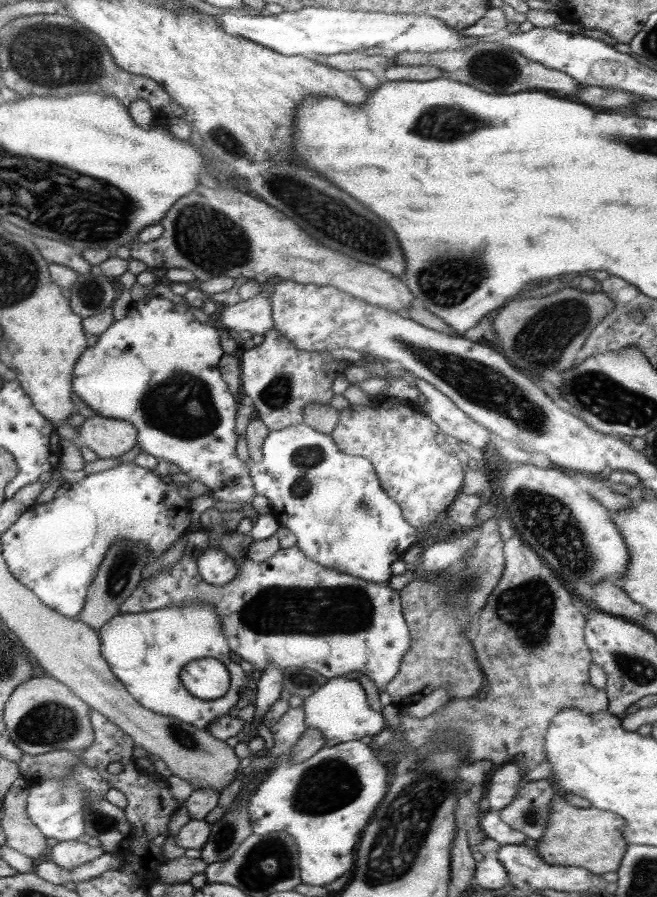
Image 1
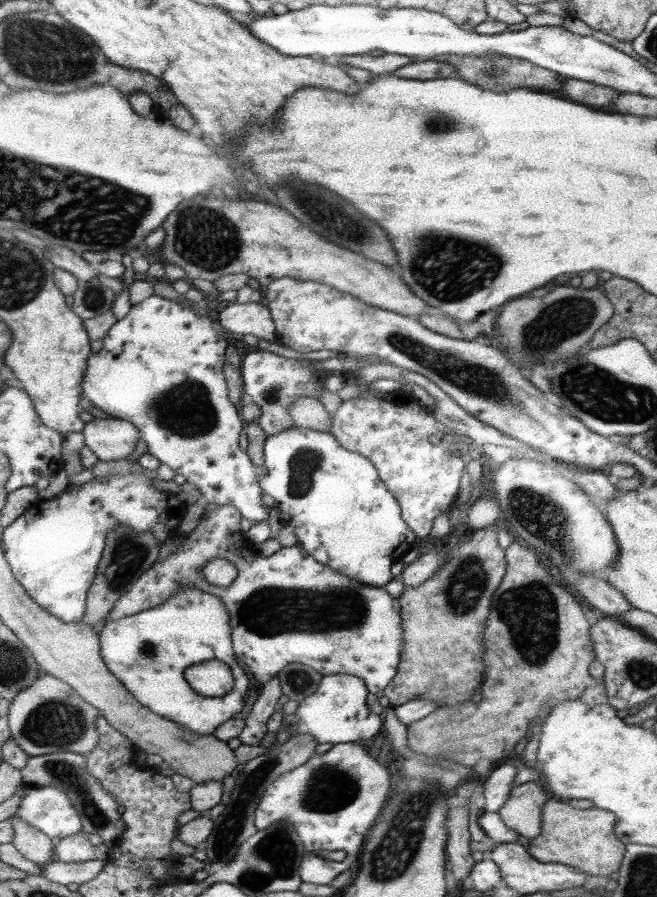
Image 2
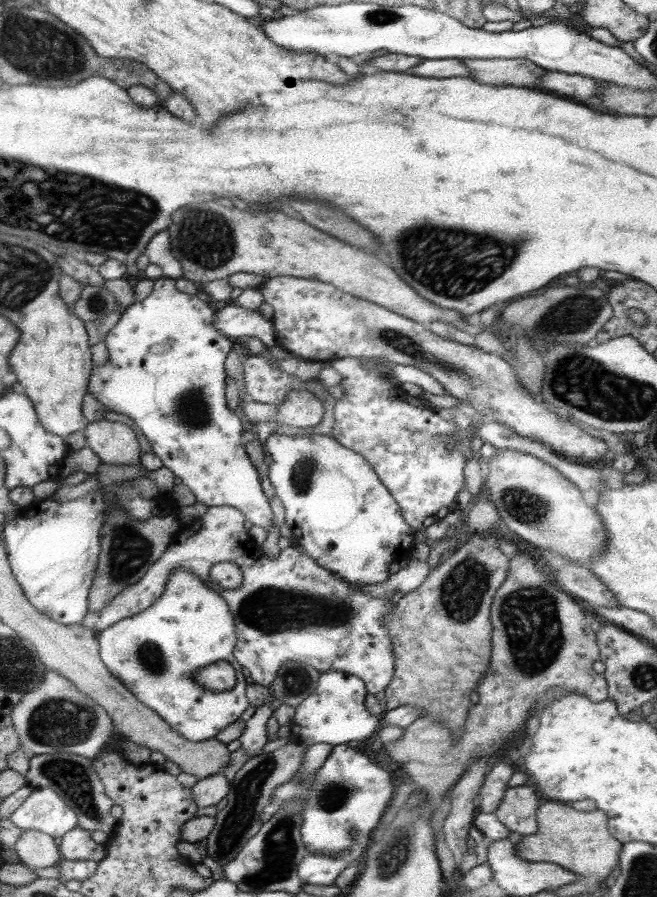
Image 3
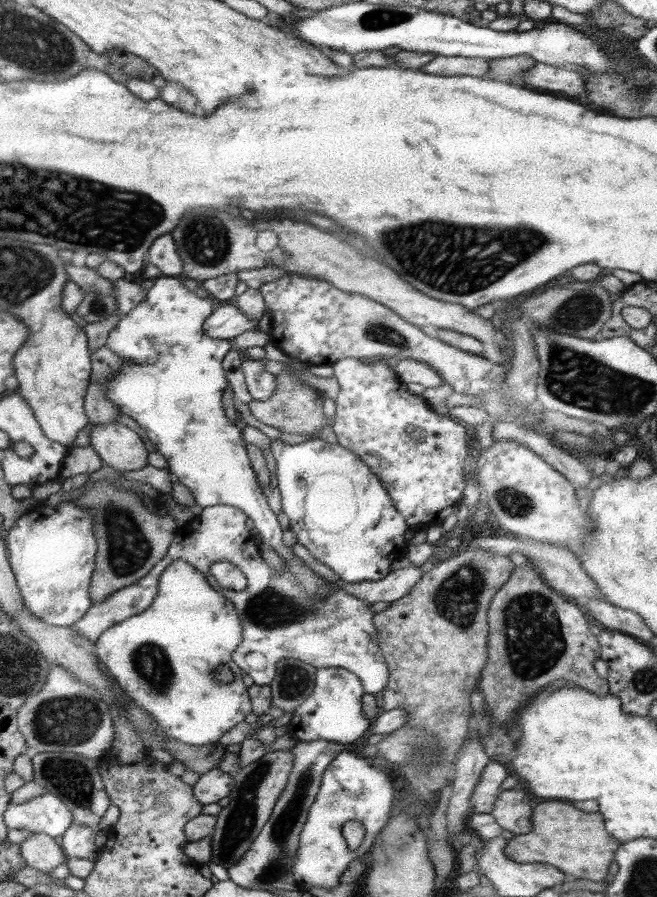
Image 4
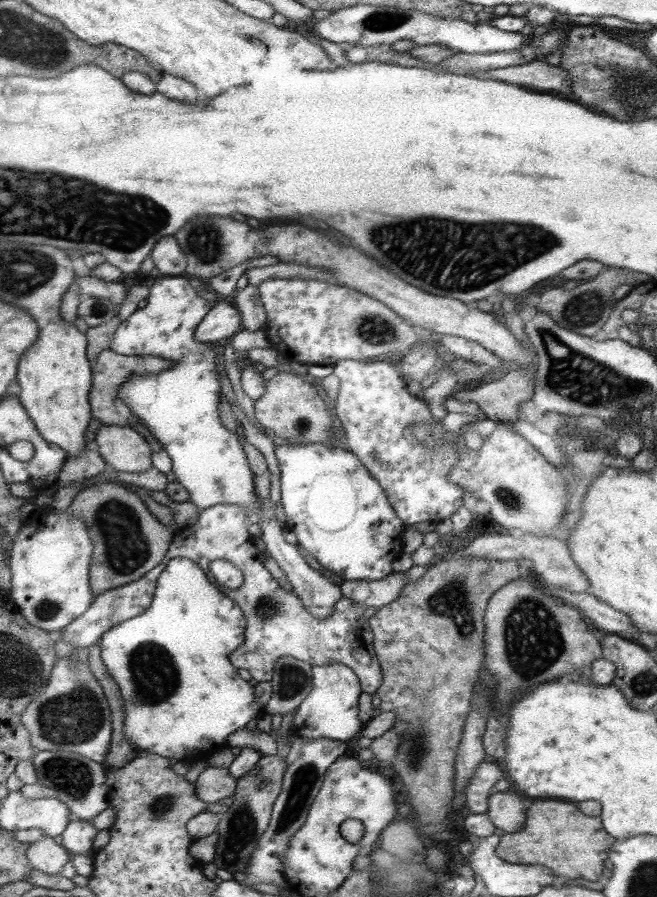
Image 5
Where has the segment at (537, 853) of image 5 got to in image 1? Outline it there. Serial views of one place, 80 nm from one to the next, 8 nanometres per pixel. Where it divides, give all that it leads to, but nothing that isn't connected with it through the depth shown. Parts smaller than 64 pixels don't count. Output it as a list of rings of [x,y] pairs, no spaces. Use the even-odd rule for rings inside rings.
[[[557,792],[552,796],[549,823],[534,850],[552,866],[574,865],[600,876],[617,872],[627,849],[627,842],[622,836],[624,827],[625,820],[619,814],[592,806],[572,806],[564,794]]]

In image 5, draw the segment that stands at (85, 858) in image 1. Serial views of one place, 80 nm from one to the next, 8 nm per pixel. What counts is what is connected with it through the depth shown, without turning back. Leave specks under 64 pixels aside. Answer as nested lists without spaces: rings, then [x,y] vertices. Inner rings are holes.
[[[73,818],[69,821],[62,835],[61,845],[73,855],[93,856],[93,840],[98,830],[91,821]]]

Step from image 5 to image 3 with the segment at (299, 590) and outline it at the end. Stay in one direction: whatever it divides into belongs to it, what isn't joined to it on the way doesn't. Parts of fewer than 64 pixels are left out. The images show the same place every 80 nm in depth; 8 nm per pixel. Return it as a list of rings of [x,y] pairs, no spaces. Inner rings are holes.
[[[164,276],[155,279],[153,291],[150,295],[140,302],[136,301],[134,304],[131,304],[124,313],[121,313],[118,322],[108,331],[104,340],[108,349],[108,360],[105,362],[105,365],[99,367],[93,366],[89,376],[87,393],[94,396],[96,400],[100,400],[100,403],[108,411],[128,416],[140,428],[146,441],[150,443],[151,451],[162,461],[163,467],[168,468],[175,477],[181,478],[182,484],[185,484],[191,489],[198,502],[208,507],[233,506],[245,516],[246,520],[249,520],[256,526],[260,526],[260,528],[264,528],[264,532],[268,535],[270,529],[273,528],[272,522],[274,522],[274,515],[272,514],[272,509],[270,509],[269,499],[264,495],[264,491],[262,491],[260,485],[263,480],[259,477],[250,458],[248,458],[245,445],[243,444],[242,422],[228,408],[225,398],[225,357],[233,349],[233,340],[225,337],[220,331],[215,329],[213,322],[215,321],[216,311],[210,307],[208,301],[202,301],[196,295],[178,291],[175,282],[176,279]]]

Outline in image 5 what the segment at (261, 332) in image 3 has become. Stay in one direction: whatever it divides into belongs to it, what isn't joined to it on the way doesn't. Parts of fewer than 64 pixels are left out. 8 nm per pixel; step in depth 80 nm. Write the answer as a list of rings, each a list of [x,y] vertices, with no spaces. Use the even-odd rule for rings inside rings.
[[[218,299],[202,322],[196,327],[194,336],[198,342],[217,343],[222,338],[230,338],[242,330],[239,310],[229,299]]]

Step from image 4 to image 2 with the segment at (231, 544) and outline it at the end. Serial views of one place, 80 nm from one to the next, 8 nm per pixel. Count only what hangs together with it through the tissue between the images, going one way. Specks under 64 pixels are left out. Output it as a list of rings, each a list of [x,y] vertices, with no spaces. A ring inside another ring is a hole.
[[[220,505],[210,512],[209,517],[202,516],[194,532],[184,538],[174,553],[170,553],[163,562],[154,563],[130,590],[116,601],[107,620],[124,618],[154,608],[161,602],[170,600],[174,594],[186,587],[199,588],[202,592],[217,596],[226,605],[234,654],[252,670],[260,685],[272,680],[287,664],[294,662],[312,667],[323,676],[356,676],[365,683],[372,694],[384,690],[397,674],[400,651],[404,644],[401,604],[398,598],[388,594],[384,587],[358,582],[329,566],[320,564],[298,545],[282,547],[272,556],[258,556],[253,542],[241,532],[242,518],[240,511],[232,505]],[[216,557],[233,562],[239,571],[238,580],[226,586],[224,590],[220,586],[210,584],[203,573],[206,561]]]

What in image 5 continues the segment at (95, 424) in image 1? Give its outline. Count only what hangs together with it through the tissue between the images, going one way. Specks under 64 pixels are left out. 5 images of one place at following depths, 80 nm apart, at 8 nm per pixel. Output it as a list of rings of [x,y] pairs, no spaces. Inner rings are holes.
[[[104,425],[94,442],[99,456],[113,470],[146,472],[152,468],[152,447],[132,427]]]

